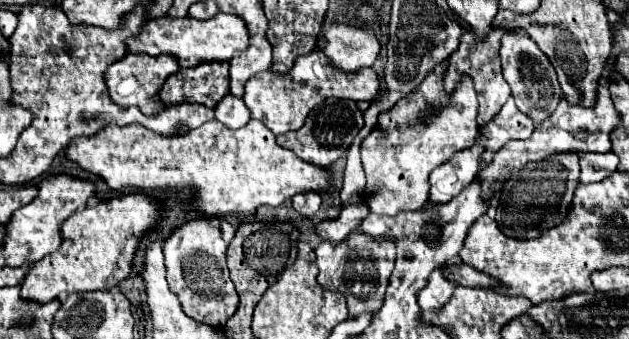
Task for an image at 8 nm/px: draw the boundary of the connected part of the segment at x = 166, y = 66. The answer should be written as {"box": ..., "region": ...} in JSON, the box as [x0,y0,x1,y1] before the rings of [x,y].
{"box":[105,54,179,114],"region":[[[127,54],[123,60],[111,64],[105,72],[107,88],[111,98],[119,106],[139,106],[145,114],[157,114],[165,110],[165,106],[157,100],[157,92],[161,90],[161,84],[167,80],[169,74],[175,74],[179,70],[179,60],[175,60],[171,54],[161,54],[161,56],[147,56],[147,54]]]}

